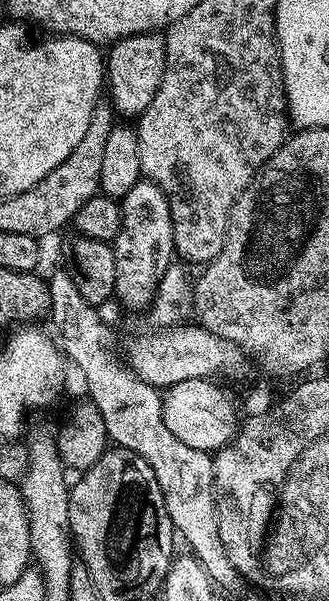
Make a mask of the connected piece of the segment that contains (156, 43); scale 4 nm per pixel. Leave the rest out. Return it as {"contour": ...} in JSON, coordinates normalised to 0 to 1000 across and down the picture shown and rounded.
{"contour":[[[432,53],[347,68],[331,85],[319,93],[319,126],[331,135],[331,150],[337,143],[334,178],[359,191],[365,186],[374,193],[419,196],[435,191],[453,170],[465,170],[465,156],[477,156],[489,130],[502,123],[508,75],[498,62],[483,53]]]}

